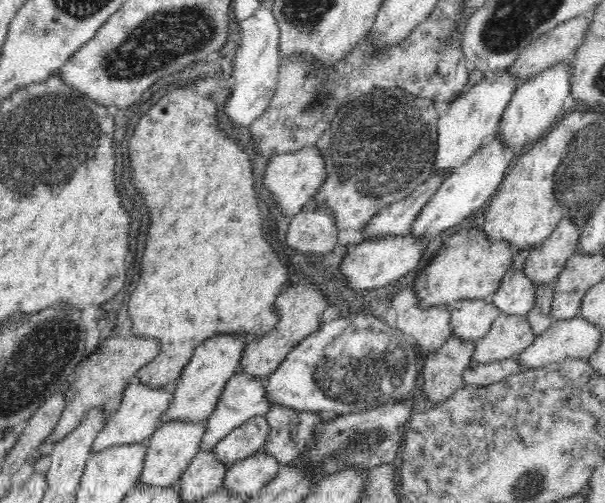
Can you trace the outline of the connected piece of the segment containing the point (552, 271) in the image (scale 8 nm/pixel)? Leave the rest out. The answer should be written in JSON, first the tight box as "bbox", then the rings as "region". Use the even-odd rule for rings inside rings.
{"bbox":[521,220,579,287],"region":[[[561,220],[556,228],[538,245],[529,248],[530,254],[527,255],[524,262],[524,269],[521,271],[526,276],[526,279],[531,282],[531,285],[538,287],[542,284],[553,284],[558,277],[558,273],[564,268],[564,263],[574,254],[579,248],[579,227],[572,220]]]}

